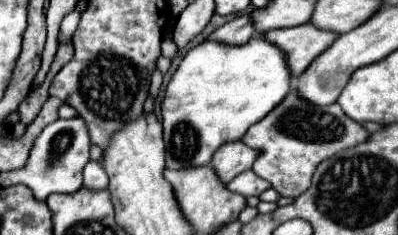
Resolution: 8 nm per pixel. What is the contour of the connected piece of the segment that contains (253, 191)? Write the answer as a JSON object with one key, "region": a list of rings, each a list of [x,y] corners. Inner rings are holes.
{"region":[[[244,171],[236,179],[232,179],[226,187],[232,193],[240,193],[244,197],[250,197],[250,195],[260,195],[262,191],[270,189],[270,183],[262,177],[258,177],[254,171]]]}

